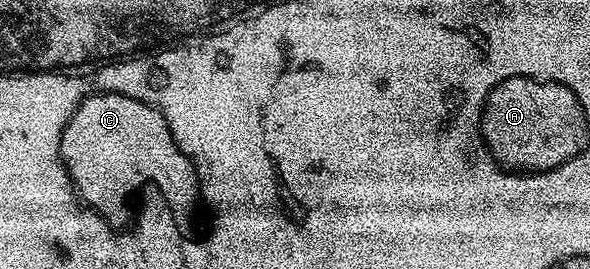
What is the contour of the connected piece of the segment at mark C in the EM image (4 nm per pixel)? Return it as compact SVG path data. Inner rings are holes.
M93 93L86 97L64 127L60 151L78 196L115 227L125 226L130 217L131 202L122 201L122 193L123 197L129 195L136 182L147 183L153 177L162 188L161 200L170 204L169 212L178 218L179 226L192 224L198 205L200 209L194 164L176 147L162 112L148 103L140 103L140 99L128 99L128 95L119 93ZM122 169L134 169L134 178L122 181Z

